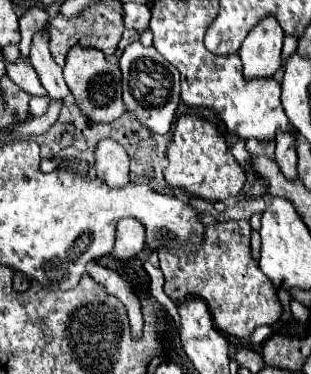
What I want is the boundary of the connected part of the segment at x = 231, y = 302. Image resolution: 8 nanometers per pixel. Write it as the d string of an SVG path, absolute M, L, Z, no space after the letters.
M217 221L213 227L205 227L205 241L197 253L189 253L189 249L185 253L173 253L173 249L159 251L167 297L173 301L187 297L203 299L215 329L239 339L247 339L261 325L273 325L283 313L277 291L251 257L249 237L249 221Z

